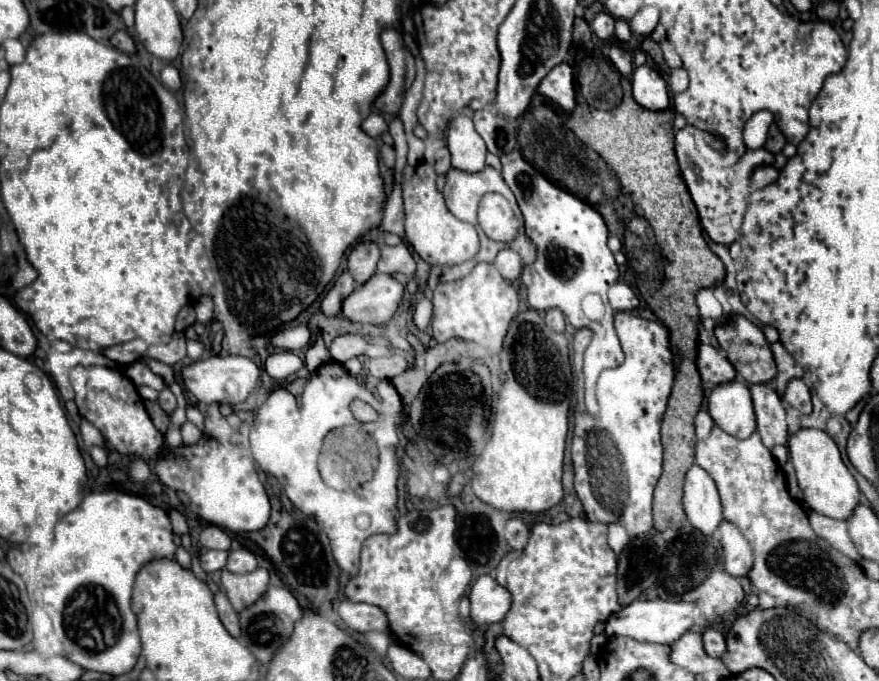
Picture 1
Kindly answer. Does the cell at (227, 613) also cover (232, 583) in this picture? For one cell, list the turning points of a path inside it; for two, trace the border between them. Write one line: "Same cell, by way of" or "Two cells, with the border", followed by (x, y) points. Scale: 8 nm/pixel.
Two cells, with the border (219, 588), (227, 593), (233, 608), (238, 612)

